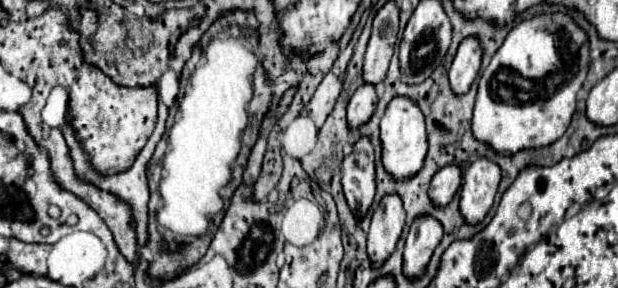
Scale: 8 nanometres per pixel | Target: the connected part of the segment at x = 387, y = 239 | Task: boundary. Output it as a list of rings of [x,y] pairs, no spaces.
[[[387,195],[373,213],[371,229],[367,237],[367,255],[371,267],[381,267],[395,251],[401,229],[405,225],[405,211],[397,195]]]

